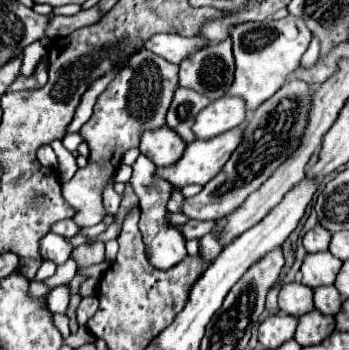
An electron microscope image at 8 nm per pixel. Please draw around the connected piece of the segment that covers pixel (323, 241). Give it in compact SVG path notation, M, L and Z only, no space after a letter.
M316 225L314 229L310 229L302 243L304 243L304 249L308 253L314 253L314 251L328 251L328 243L332 239L332 233L328 229L324 229L322 225Z

